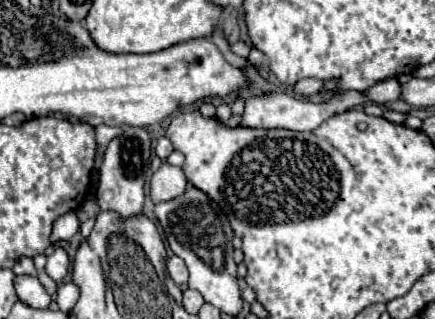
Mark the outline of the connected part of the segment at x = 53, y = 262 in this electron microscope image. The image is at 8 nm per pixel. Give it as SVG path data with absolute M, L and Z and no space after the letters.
M57 248L51 256L47 256L45 272L47 272L55 282L61 282L61 280L65 278L65 274L69 272L69 258L67 258L67 254L65 254L63 248Z

